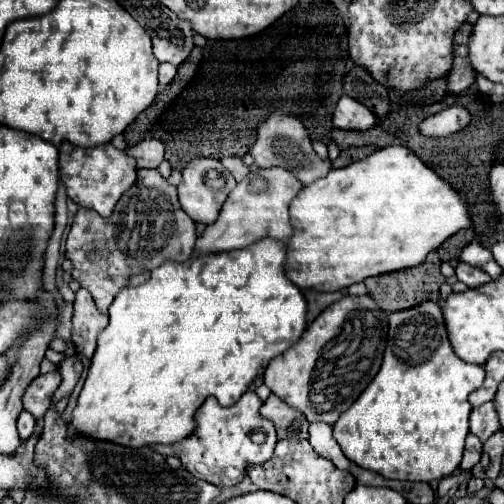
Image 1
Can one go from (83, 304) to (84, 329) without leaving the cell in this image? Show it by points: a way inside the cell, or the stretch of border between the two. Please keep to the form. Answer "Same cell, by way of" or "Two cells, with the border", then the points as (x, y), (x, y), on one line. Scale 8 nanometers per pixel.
Same cell, by way of (80, 317)

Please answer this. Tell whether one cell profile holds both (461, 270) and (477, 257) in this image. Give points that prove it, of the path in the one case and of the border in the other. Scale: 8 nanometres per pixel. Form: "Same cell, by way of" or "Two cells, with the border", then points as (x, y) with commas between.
Two cells, with the border (460, 262), (469, 263), (472, 267), (485, 271), (490, 275), (491, 280)

